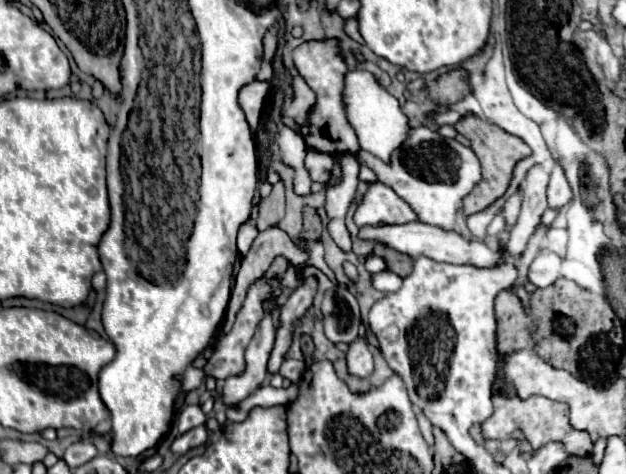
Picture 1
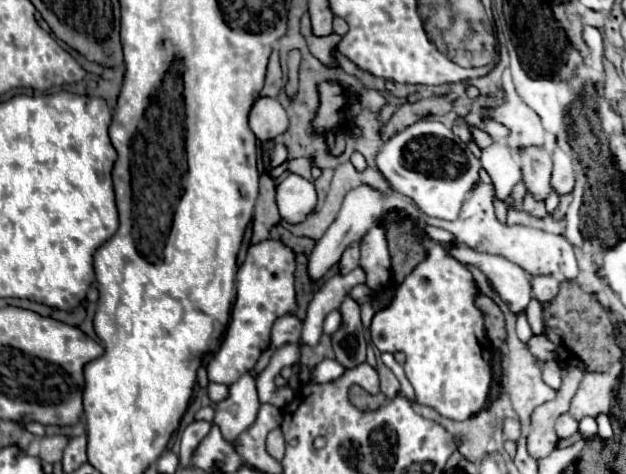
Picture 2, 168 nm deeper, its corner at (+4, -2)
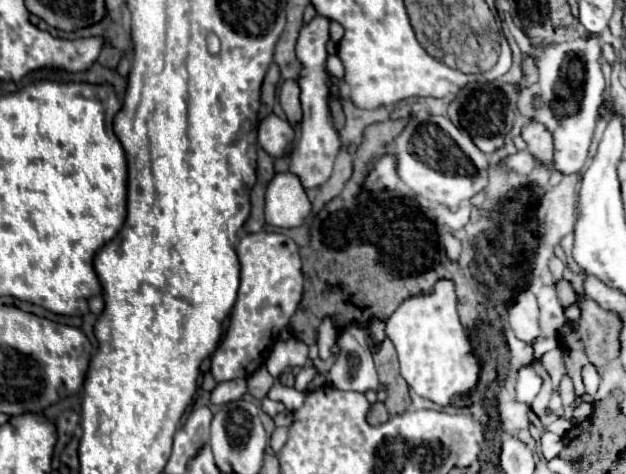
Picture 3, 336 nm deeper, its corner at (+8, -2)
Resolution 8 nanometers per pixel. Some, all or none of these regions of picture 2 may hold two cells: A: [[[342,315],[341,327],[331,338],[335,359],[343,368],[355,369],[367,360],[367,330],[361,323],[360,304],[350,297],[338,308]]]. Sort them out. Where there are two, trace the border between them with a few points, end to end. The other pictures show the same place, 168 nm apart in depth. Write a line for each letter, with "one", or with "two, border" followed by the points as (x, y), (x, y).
A: one

